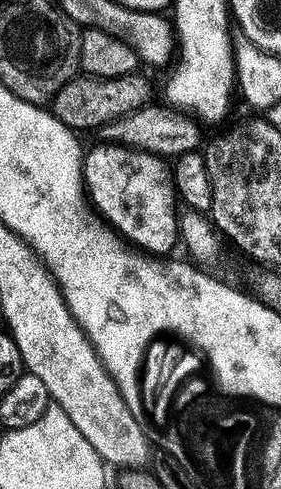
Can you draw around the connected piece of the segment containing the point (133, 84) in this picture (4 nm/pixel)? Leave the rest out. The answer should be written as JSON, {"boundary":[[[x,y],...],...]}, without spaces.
{"boundary":[[[135,72],[116,79],[93,78],[79,76],[73,78],[65,88],[55,96],[52,103],[53,114],[72,131],[93,130],[99,132],[105,126],[120,121],[138,110],[151,105],[150,82],[142,75]]]}

